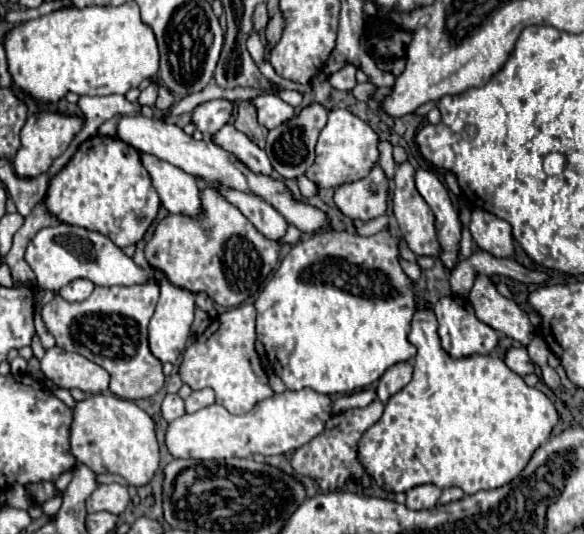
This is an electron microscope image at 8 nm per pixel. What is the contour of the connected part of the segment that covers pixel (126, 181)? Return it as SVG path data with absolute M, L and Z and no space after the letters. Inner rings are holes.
M98 134L84 140L74 152L74 156L70 158L70 162L50 178L44 204L46 204L46 210L54 214L60 222L96 230L108 236L116 246L124 248L130 244L138 244L146 236L150 224L158 216L162 202L156 190L152 190L152 180L148 178L148 172L144 170L144 164L140 162L140 152L118 138Z

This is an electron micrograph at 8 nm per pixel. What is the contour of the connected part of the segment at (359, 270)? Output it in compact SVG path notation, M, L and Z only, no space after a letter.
M332 230L300 240L282 258L254 308L258 312L256 336L264 344L276 376L282 378L288 390L312 388L328 396L352 394L378 382L388 366L412 362L416 356L416 348L406 336L418 310L418 292L400 266L398 242L388 230L366 238L346 230Z

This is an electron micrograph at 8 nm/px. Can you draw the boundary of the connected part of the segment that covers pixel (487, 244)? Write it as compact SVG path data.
M474 210L470 220L470 232L478 248L486 250L494 258L512 258L514 256L514 238L508 222L496 218L490 212Z

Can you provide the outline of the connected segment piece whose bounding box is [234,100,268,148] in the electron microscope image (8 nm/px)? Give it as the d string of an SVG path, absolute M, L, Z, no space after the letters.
M252 100L240 102L234 126L236 126L236 130L240 130L248 138L252 138L252 142L256 142L260 148L264 148L264 140L266 140L268 130L258 124L258 120L256 120L256 106L254 106Z

